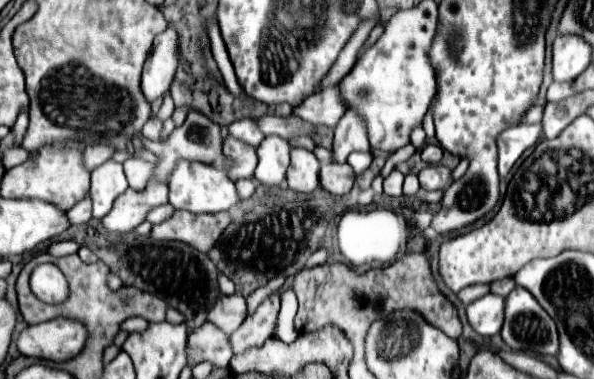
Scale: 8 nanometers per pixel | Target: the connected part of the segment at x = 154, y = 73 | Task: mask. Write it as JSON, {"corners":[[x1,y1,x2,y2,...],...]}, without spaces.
{"corners":[[168,25,166,31,154,39,154,47,144,63,142,91,148,101,162,97,166,89,170,89,178,63,180,63,178,33,174,25]]}

